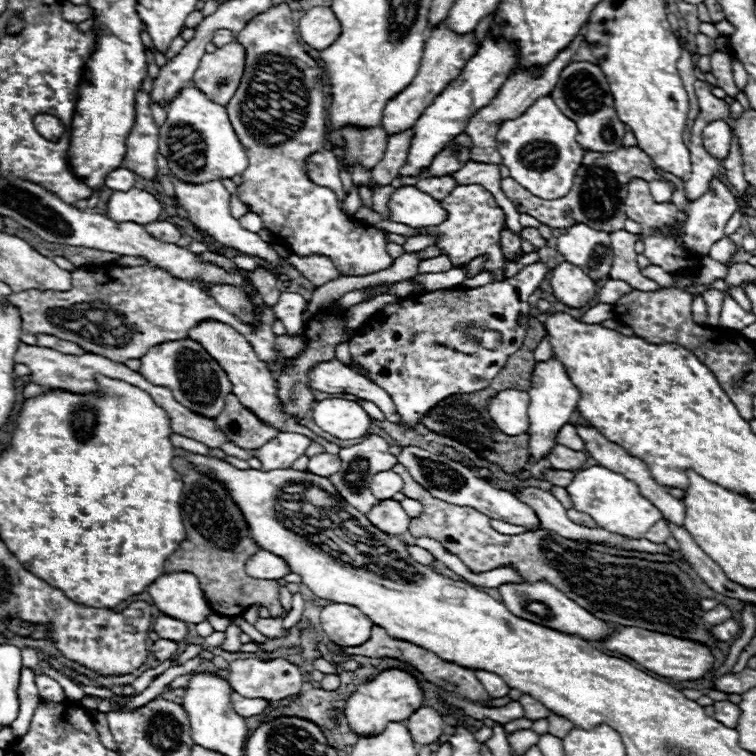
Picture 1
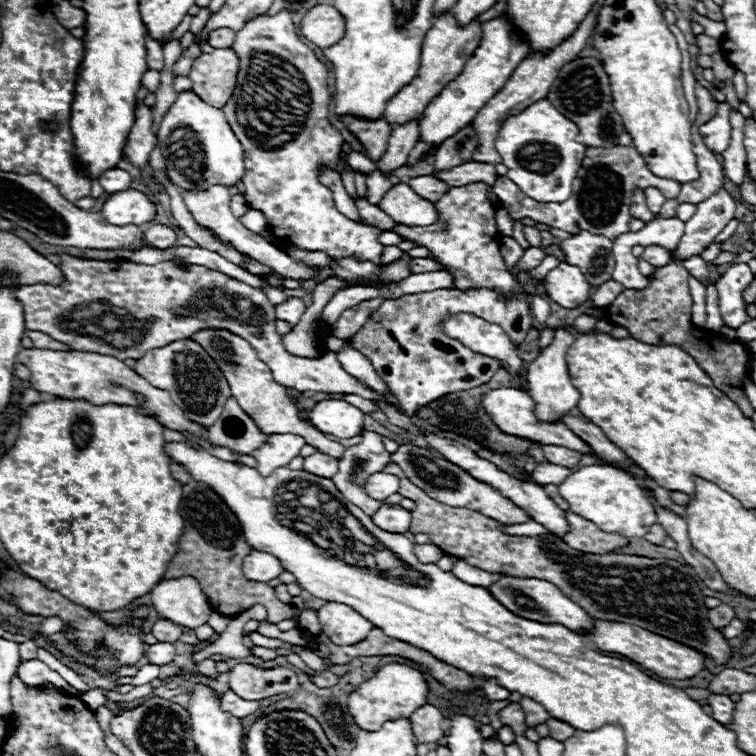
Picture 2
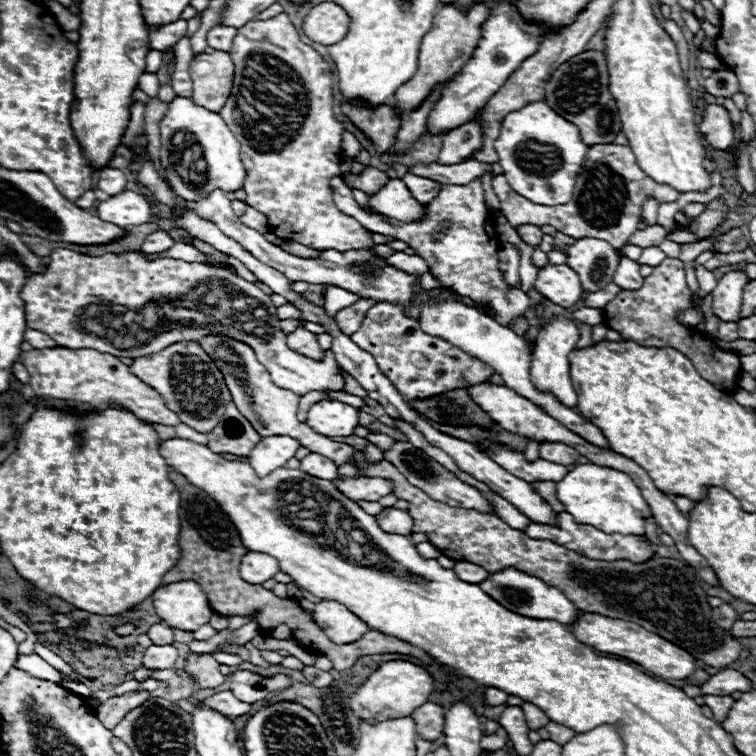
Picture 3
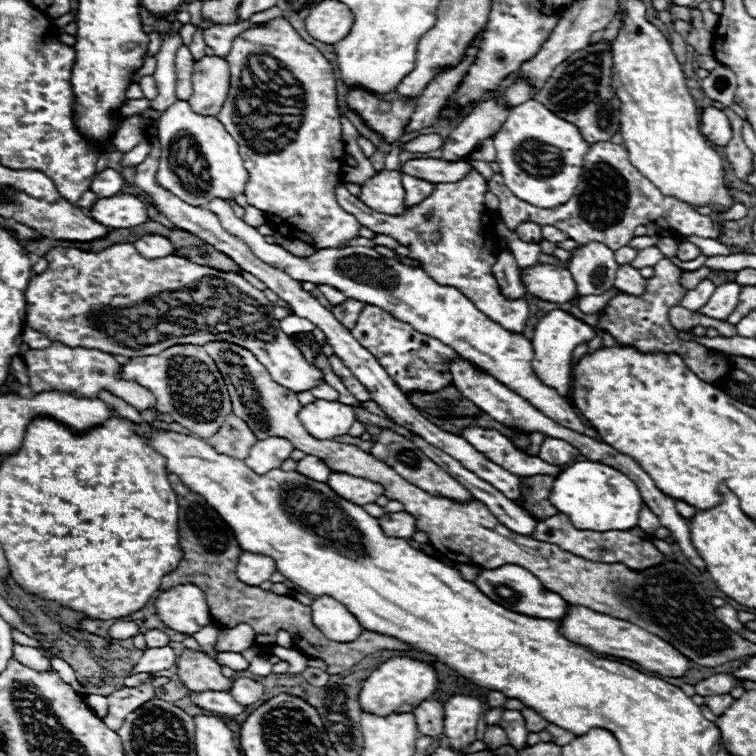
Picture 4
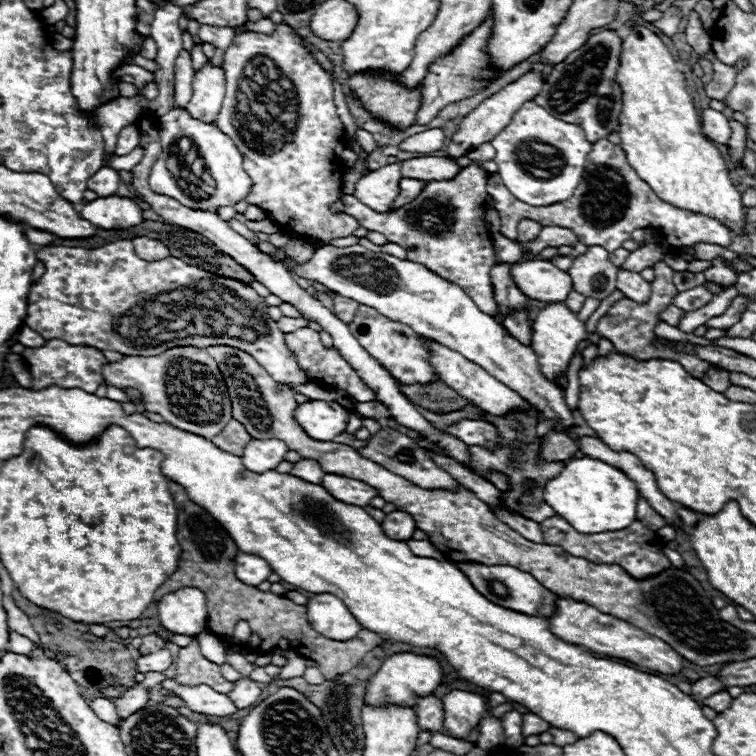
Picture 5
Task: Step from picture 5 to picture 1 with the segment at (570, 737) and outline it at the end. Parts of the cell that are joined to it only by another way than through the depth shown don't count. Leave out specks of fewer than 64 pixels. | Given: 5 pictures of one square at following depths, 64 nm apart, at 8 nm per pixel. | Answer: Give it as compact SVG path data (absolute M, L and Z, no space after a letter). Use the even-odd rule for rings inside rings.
M550 714L548 716L548 734L552 734L552 736L556 736L556 738L564 738L572 728L574 728L574 724L570 722L570 720L566 720L566 718L562 718L562 716L556 716L556 714Z

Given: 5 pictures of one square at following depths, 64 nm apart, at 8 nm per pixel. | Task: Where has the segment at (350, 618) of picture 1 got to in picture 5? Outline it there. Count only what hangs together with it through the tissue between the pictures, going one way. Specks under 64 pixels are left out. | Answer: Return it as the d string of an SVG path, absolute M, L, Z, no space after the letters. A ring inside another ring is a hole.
M314 594L306 602L308 622L316 632L330 640L350 640L354 638L362 626L350 614L346 604L332 594Z

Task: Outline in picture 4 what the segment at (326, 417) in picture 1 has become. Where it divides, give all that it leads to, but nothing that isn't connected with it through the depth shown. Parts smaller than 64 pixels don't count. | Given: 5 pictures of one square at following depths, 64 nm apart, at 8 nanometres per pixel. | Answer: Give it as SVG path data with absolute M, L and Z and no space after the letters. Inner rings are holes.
M314 400L312 404L302 406L298 418L318 440L332 440L334 436L348 434L352 422L356 420L352 406L328 400Z

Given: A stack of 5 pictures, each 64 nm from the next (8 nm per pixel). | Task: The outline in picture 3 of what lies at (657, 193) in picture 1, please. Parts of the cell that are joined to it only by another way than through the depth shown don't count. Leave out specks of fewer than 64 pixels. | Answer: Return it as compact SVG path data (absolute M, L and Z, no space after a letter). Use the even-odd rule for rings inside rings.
M646 200L644 204L644 222L650 226L650 224L656 224L656 212L658 212L658 202L656 200Z

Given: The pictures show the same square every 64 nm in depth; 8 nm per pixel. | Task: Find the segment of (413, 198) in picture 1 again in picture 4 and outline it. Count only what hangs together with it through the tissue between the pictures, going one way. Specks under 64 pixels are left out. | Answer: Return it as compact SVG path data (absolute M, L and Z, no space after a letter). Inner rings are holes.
M386 168L360 186L360 200L368 208L382 214L394 216L406 210L402 182L394 180L394 170L386 170Z

